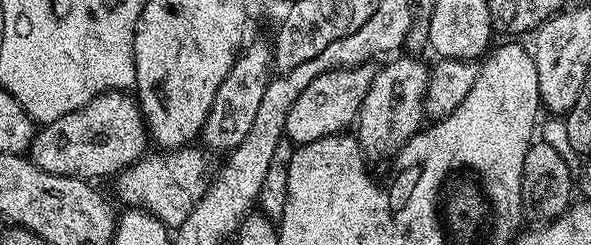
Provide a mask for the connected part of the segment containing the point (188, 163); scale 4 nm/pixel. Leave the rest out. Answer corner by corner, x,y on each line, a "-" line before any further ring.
190,144
175,150
157,152
161,154
146,153
116,175
118,200
126,202
129,205
126,207
146,210
167,227
181,226
183,220
191,216
191,208
203,196
205,187
211,181
210,175
205,175
206,151
197,148

